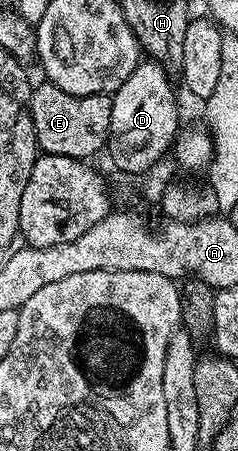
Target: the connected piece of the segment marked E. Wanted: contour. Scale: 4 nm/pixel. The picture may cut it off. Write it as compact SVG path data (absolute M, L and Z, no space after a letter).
M42 81L30 92L30 112L39 152L86 161L107 146L112 125L109 95L69 95L55 83Z

